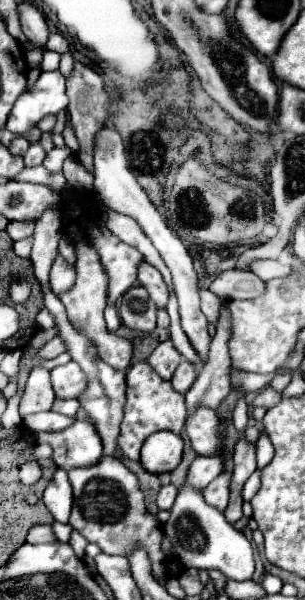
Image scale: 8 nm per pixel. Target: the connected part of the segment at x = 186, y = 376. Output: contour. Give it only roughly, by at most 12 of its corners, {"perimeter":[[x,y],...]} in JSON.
{"perimeter":[[180,362],[170,382],[184,394],[194,384],[198,370],[190,362]]}

